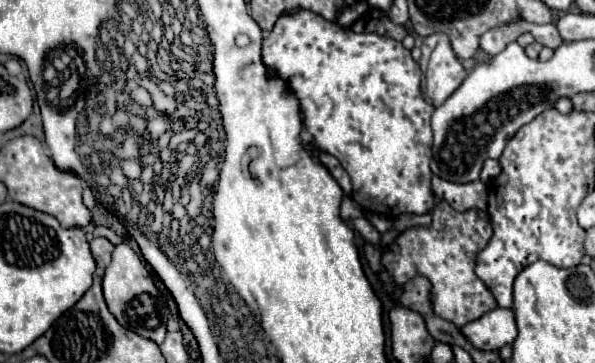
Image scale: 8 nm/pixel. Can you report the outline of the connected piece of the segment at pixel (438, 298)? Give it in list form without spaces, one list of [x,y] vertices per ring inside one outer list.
[[[439,202],[431,210],[431,216],[433,216],[431,226],[407,228],[405,232],[401,232],[395,238],[395,242],[391,246],[385,248],[385,252],[383,252],[383,266],[395,278],[397,284],[399,284],[399,278],[413,278],[415,274],[425,276],[431,282],[431,302],[433,302],[435,314],[443,316],[445,320],[451,320],[451,324],[461,328],[463,324],[469,324],[469,322],[477,320],[479,316],[483,316],[485,312],[491,312],[491,310],[497,308],[497,302],[495,302],[493,294],[487,290],[487,286],[475,274],[475,258],[487,246],[493,230],[491,230],[489,220],[485,216],[481,216],[477,210],[457,212],[447,202]]]

